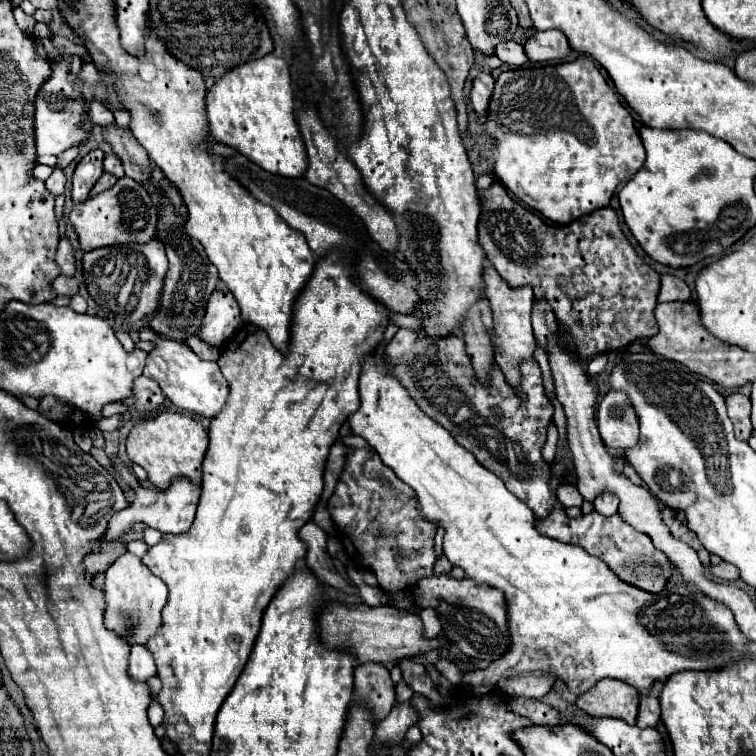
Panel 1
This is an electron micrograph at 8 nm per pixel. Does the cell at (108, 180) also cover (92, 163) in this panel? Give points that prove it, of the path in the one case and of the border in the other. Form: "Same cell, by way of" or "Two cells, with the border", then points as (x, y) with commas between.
Two cells, with the border (90, 197), (89, 192), (91, 191), (91, 188), (95, 186), (97, 180), (99, 180), (99, 178), (103, 175), (104, 171)

